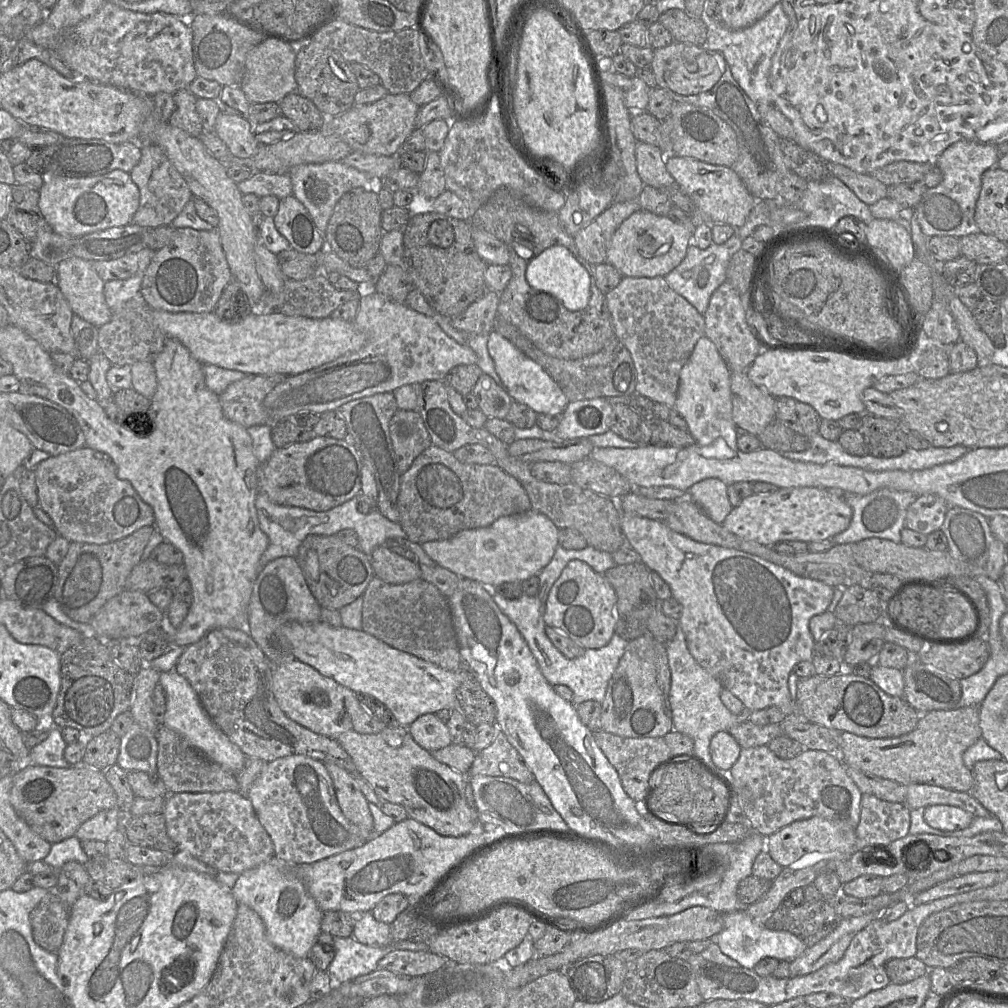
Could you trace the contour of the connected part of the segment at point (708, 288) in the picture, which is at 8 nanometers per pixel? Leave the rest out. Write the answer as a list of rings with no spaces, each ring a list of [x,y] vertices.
[[[736,230],[735,234],[725,243],[712,243],[706,249],[700,249],[691,243],[682,262],[664,276],[665,281],[671,289],[685,298],[700,314],[704,314],[708,308],[711,295],[726,281],[728,262],[737,251],[742,249],[742,241]]]

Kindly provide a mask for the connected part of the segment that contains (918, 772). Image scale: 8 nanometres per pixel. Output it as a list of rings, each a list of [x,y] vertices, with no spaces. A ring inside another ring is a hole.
[[[979,707],[935,710],[919,716],[913,731],[895,738],[866,738],[840,732],[839,747],[834,753],[847,766],[903,786],[928,784],[957,792],[970,792],[974,777],[972,770],[963,762],[963,753],[982,737]]]

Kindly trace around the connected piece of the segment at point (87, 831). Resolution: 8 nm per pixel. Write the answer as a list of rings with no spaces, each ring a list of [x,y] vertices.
[[[117,808],[103,810],[85,821],[76,831],[80,841],[98,840],[106,842],[110,835],[121,829],[121,811]]]

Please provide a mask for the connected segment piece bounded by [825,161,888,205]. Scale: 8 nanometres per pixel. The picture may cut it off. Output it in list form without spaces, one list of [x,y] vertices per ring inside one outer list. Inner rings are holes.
[[[826,161],[825,165],[833,176],[840,179],[867,205],[872,205],[887,197],[888,186],[875,179],[871,174],[860,174],[842,164],[830,161]]]

